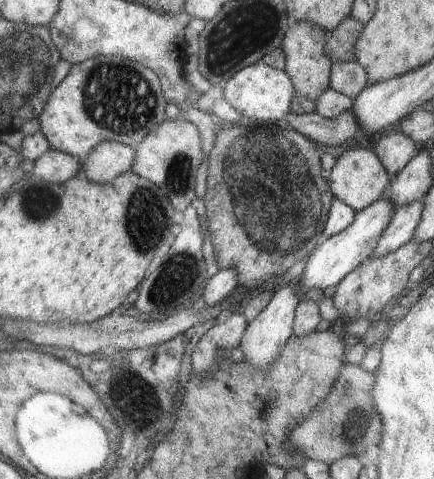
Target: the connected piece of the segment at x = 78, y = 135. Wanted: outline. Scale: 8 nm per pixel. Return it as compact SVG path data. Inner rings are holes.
M105 55L93 57L75 64L69 74L53 89L38 117L40 130L23 138L20 152L27 161L35 161L43 152L53 148L83 161L101 142L117 141L135 148L148 133L165 120L166 105L167 101L159 85L159 79L147 67L129 63L127 59L121 57L105 57Z

